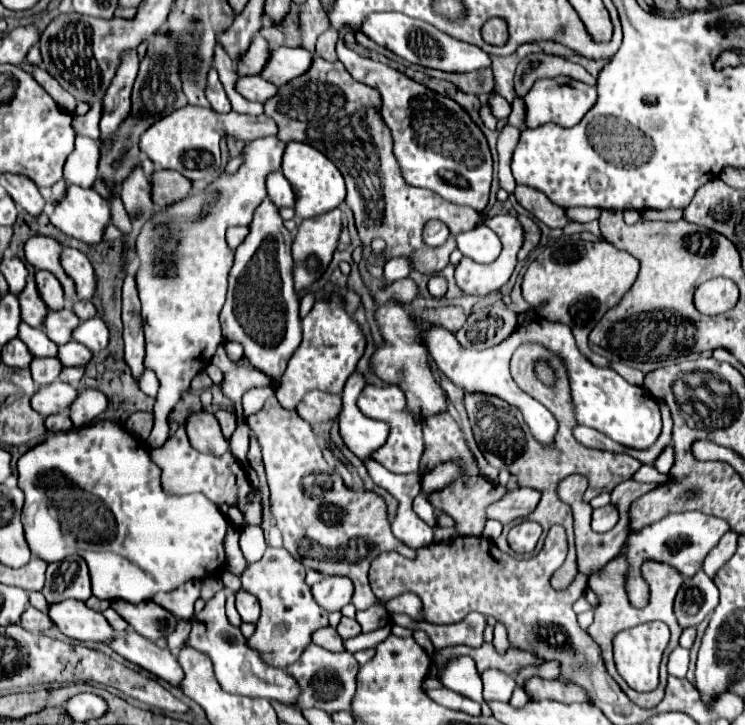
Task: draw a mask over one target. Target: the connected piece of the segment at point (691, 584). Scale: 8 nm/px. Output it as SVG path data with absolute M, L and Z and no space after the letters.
M700 570L694 578L686 580L674 600L674 614L682 628L698 626L718 602L718 590L714 582Z

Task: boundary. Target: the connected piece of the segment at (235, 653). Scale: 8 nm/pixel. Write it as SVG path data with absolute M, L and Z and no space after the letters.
M220 590L212 600L206 602L204 610L200 614L194 614L190 624L192 632L186 644L194 646L196 650L208 654L214 662L214 672L216 678L222 686L222 690L230 694L244 694L244 696L258 696L258 698L268 698L268 700L280 700L284 704L294 704L300 696L300 686L292 674L286 672L286 668L276 668L270 666L258 650L252 650L248 646L248 638L242 636L240 628L232 626L226 618L224 612L224 590Z

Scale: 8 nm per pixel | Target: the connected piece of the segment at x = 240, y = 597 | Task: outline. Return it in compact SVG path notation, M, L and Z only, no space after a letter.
M242 588L236 592L236 610L238 610L238 614L242 616L244 622L258 622L258 618L260 618L258 600Z

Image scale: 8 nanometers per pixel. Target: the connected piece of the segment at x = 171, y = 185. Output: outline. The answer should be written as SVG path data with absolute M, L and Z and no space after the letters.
M158 168L152 176L152 200L158 206L172 206L190 196L194 184L176 170Z

